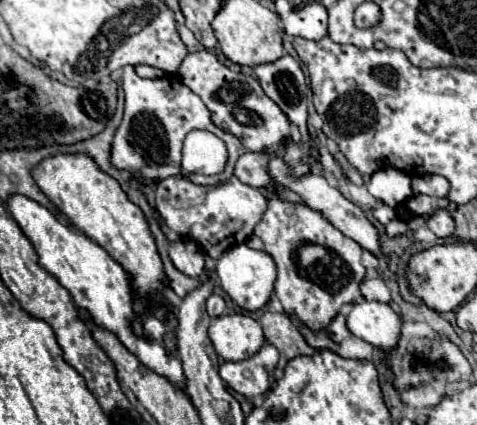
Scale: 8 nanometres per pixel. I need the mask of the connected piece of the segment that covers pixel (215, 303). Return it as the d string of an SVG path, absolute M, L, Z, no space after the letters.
M212 294L212 296L206 300L206 310L208 310L208 314L210 314L212 318L220 316L220 314L224 312L224 308L226 308L226 302L224 302L224 298L218 296L218 294Z

